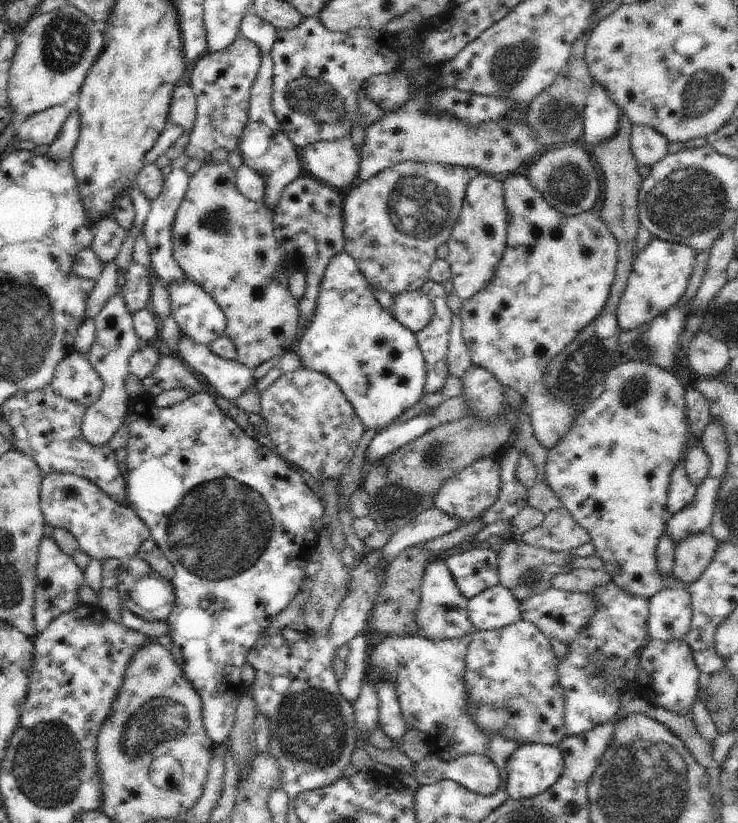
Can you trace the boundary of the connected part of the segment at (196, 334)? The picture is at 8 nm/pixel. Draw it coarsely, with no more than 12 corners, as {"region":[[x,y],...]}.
{"region":[[188,277],[170,282],[171,314],[179,330],[209,345],[226,317]]}

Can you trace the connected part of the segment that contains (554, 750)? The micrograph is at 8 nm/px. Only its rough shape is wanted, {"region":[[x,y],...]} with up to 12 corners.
{"region":[[523,744],[508,758],[510,799],[541,795],[563,772],[558,747]]}

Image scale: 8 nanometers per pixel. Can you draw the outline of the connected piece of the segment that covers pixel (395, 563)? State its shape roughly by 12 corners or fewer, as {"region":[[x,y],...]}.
{"region":[[408,546],[386,570],[368,620],[383,637],[418,634],[422,575],[436,554]]}

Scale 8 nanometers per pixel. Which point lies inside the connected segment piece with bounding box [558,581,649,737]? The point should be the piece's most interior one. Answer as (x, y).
(591, 674)

